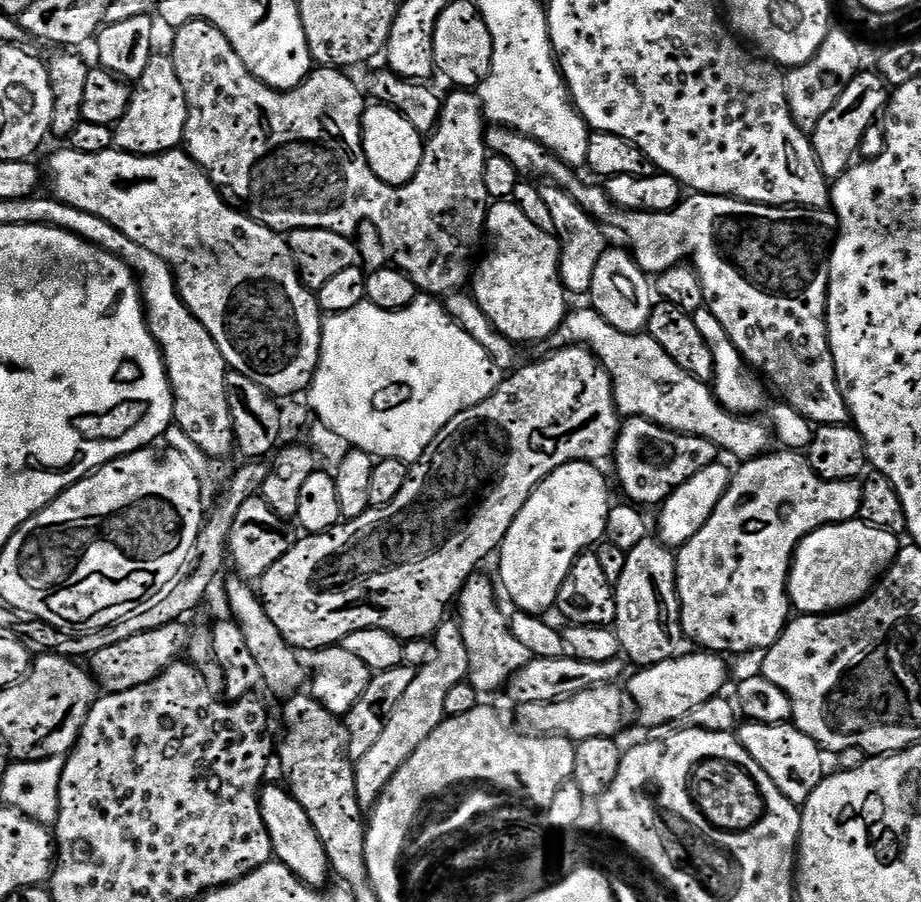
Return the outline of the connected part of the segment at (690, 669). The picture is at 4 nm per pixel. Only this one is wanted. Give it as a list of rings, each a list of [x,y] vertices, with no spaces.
[[[692,650],[689,656],[677,655],[671,660],[663,660],[657,664],[649,664],[636,670],[632,681],[626,687],[627,695],[630,697],[630,704],[636,707],[636,716],[648,728],[660,728],[663,724],[672,724],[675,720],[688,718],[692,711],[710,702],[711,699],[719,697],[724,692],[723,688],[728,684],[728,664],[723,655],[707,650]]]

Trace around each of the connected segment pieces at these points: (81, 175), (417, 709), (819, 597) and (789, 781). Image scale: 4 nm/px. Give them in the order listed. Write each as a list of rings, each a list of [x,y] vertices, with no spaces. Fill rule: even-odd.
[[[64,146],[61,152],[56,152],[49,158],[46,180],[47,183],[48,180],[52,183],[50,192],[57,200],[63,204],[74,206],[78,210],[86,210],[86,214],[98,214],[98,218],[106,218],[106,222],[110,222],[110,226],[118,226],[118,230],[122,230],[122,234],[134,238],[134,242],[138,242],[138,246],[146,246],[146,250],[158,254],[167,262],[172,268],[173,275],[176,276],[176,284],[180,287],[180,296],[184,300],[185,306],[194,314],[194,318],[198,318],[198,322],[202,322],[202,326],[206,326],[210,338],[214,338],[218,350],[222,350],[222,358],[228,363],[231,371],[258,382],[258,386],[262,386],[276,398],[292,396],[295,392],[303,393],[312,383],[312,376],[320,364],[320,347],[322,346],[322,330],[324,329],[324,320],[322,319],[317,293],[306,287],[301,280],[299,272],[296,271],[296,262],[292,258],[292,250],[288,246],[287,239],[281,233],[274,232],[265,224],[258,223],[257,220],[253,220],[251,216],[241,211],[239,207],[229,203],[222,195],[221,189],[212,183],[207,172],[203,172],[193,162],[187,151],[173,150],[164,152],[161,156],[135,156],[129,152],[122,152],[113,146],[102,150],[102,154],[82,154],[71,146]]]
[[[445,619],[436,629],[431,644],[432,657],[416,668],[414,682],[410,682],[406,694],[402,694],[402,702],[398,702],[398,706],[389,714],[378,742],[374,742],[374,746],[370,746],[370,750],[366,750],[366,754],[355,761],[356,797],[361,809],[371,809],[390,778],[402,766],[402,762],[406,762],[406,758],[410,758],[410,754],[414,754],[418,746],[422,746],[422,742],[426,742],[426,738],[434,734],[434,730],[438,730],[449,711],[448,699],[456,684],[463,685],[468,679],[468,651],[462,638],[462,630],[455,619]]]
[[[859,518],[848,520],[844,524],[828,524],[825,528],[814,530],[800,541],[792,558],[792,571],[788,573],[788,598],[791,607],[806,616],[822,616],[860,603],[895,562],[901,547],[901,537],[886,530],[878,530]]]
[[[744,722],[739,725],[738,739],[740,745],[750,754],[750,758],[754,758],[754,762],[758,762],[758,766],[762,766],[766,774],[770,774],[770,782],[774,782],[774,786],[778,786],[778,790],[782,790],[782,794],[786,794],[786,798],[790,798],[794,805],[803,806],[810,798],[810,794],[814,794],[816,787],[824,781],[825,753],[820,745],[814,743],[801,728],[796,727],[795,723]]]

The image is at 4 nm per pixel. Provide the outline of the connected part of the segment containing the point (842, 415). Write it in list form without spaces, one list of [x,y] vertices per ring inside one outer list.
[[[492,126],[487,129],[486,143],[491,155],[514,162],[521,177],[545,176],[545,181],[568,192],[582,210],[591,214],[592,219],[613,224],[624,232],[627,247],[636,258],[636,265],[649,274],[659,274],[683,265],[687,256],[692,256],[691,267],[700,275],[704,302],[714,318],[722,322],[722,330],[734,342],[743,356],[745,364],[751,366],[769,385],[781,392],[783,403],[802,414],[813,426],[822,424],[847,424],[850,417],[846,398],[838,386],[838,374],[834,366],[834,354],[830,350],[828,337],[828,258],[830,236],[823,232],[809,213],[799,206],[773,206],[751,204],[735,200],[732,196],[705,196],[692,194],[679,204],[673,212],[630,212],[617,208],[607,191],[596,184],[580,180],[581,173],[562,163],[549,153],[534,138],[515,132],[512,128]]]

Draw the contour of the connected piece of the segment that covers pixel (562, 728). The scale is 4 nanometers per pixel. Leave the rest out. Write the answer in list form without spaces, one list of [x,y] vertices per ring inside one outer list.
[[[603,684],[590,690],[582,690],[582,694],[574,694],[565,700],[519,705],[515,709],[516,716],[520,719],[519,727],[542,736],[566,736],[573,742],[603,736],[619,737],[619,732],[624,728],[626,696],[621,689],[621,693],[618,689],[616,684]]]

